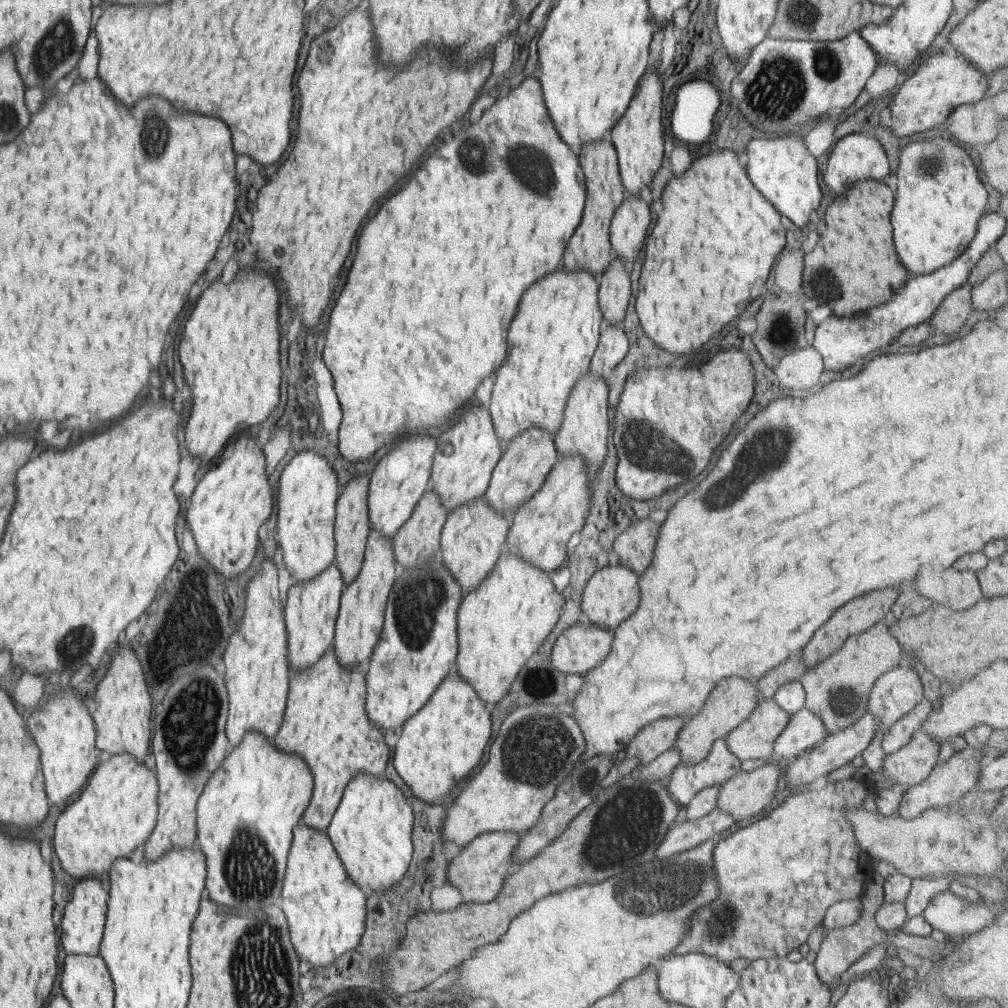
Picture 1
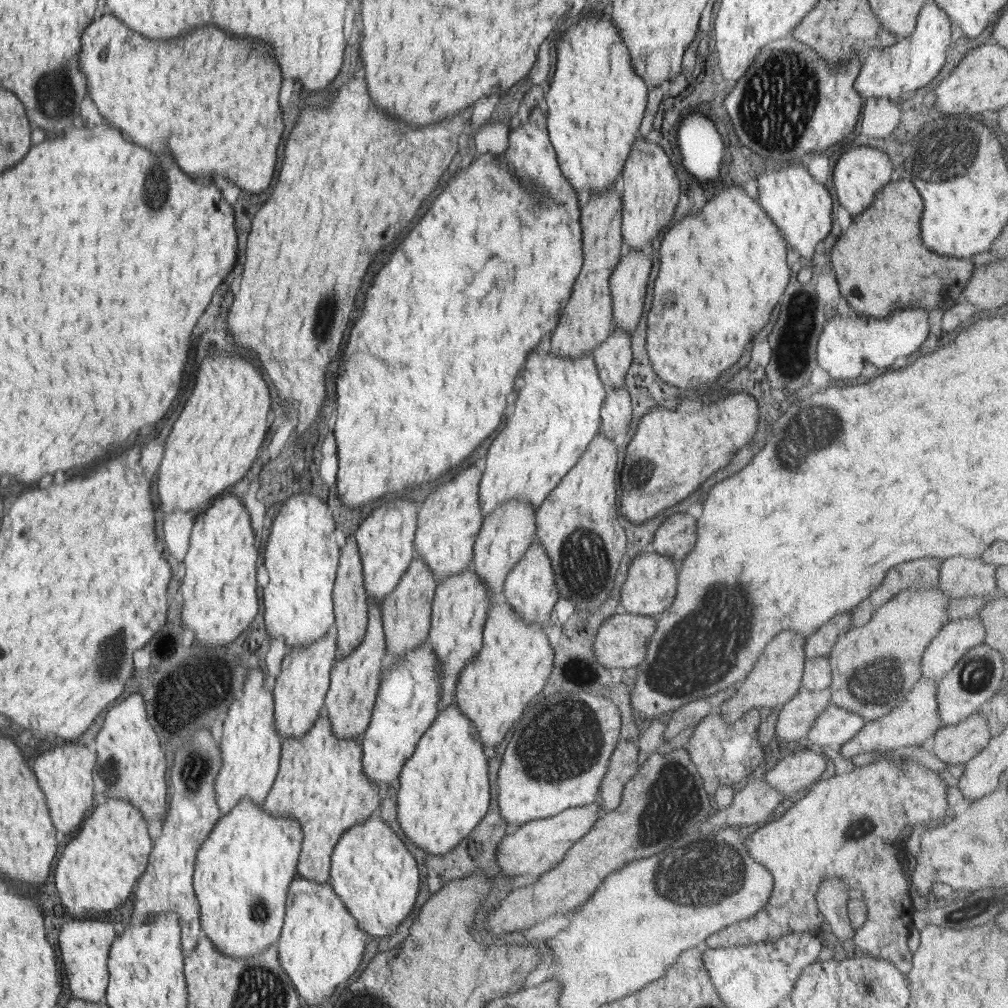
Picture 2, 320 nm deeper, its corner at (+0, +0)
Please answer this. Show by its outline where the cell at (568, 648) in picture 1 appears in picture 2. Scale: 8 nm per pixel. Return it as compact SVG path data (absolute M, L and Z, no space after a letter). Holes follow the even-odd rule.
M634 613L611 614L598 629L593 649L601 665L608 668L632 668L639 666L646 658L647 644L655 633L657 620L655 616L636 615Z

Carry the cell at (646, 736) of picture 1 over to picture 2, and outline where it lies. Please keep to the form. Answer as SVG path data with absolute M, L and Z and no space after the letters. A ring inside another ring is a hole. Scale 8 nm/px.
M729 686L709 697L688 702L688 704L676 709L669 716L664 740L668 742L680 734L680 732L686 730L686 728L694 729L706 716L717 710L719 704L729 700L735 691L735 686Z

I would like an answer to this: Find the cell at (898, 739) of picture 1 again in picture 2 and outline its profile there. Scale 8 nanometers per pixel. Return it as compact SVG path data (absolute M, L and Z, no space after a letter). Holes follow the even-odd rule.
M980 643L972 647L937 683L938 718L940 727L953 725L973 713L984 711L1004 686L1005 660L990 645Z

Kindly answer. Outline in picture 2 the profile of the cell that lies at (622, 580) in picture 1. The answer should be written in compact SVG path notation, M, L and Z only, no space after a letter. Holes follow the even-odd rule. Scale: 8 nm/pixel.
M648 552L635 557L626 578L618 582L620 598L615 604L622 605L628 613L656 616L671 607L677 593L679 564L656 552Z

